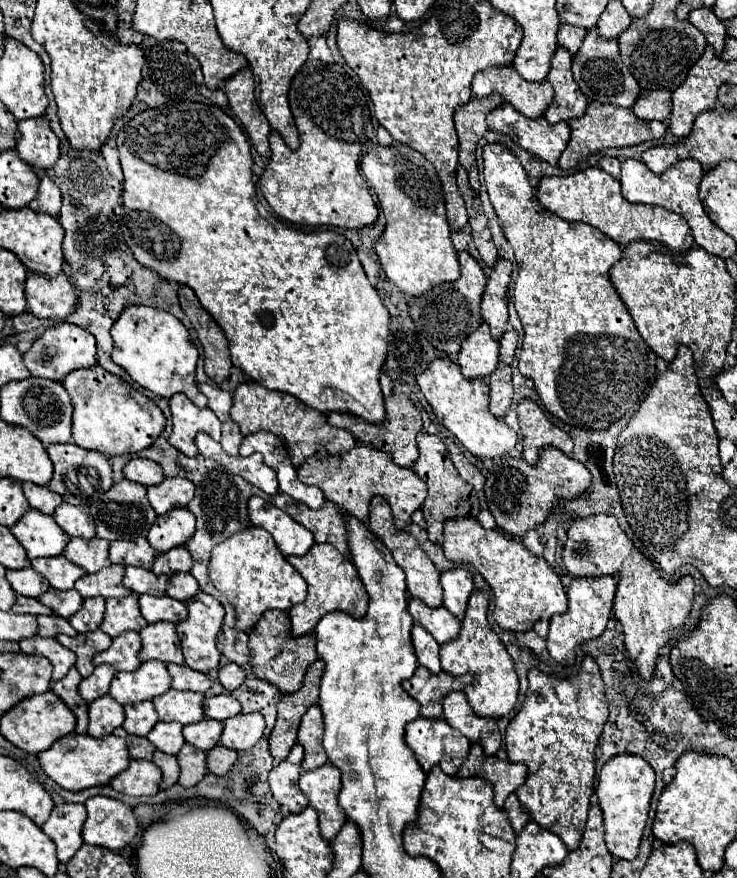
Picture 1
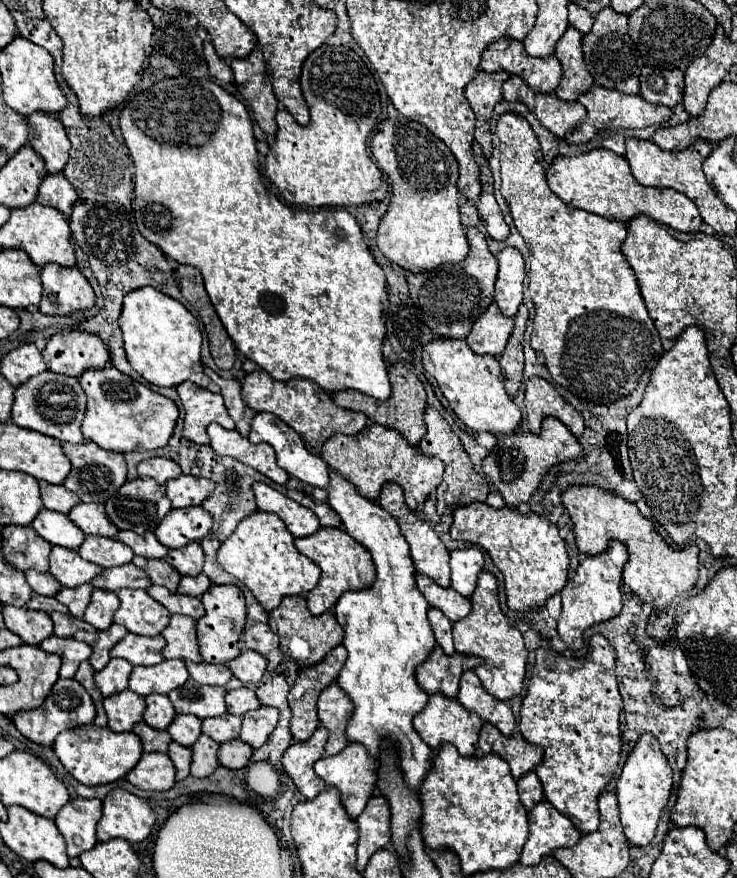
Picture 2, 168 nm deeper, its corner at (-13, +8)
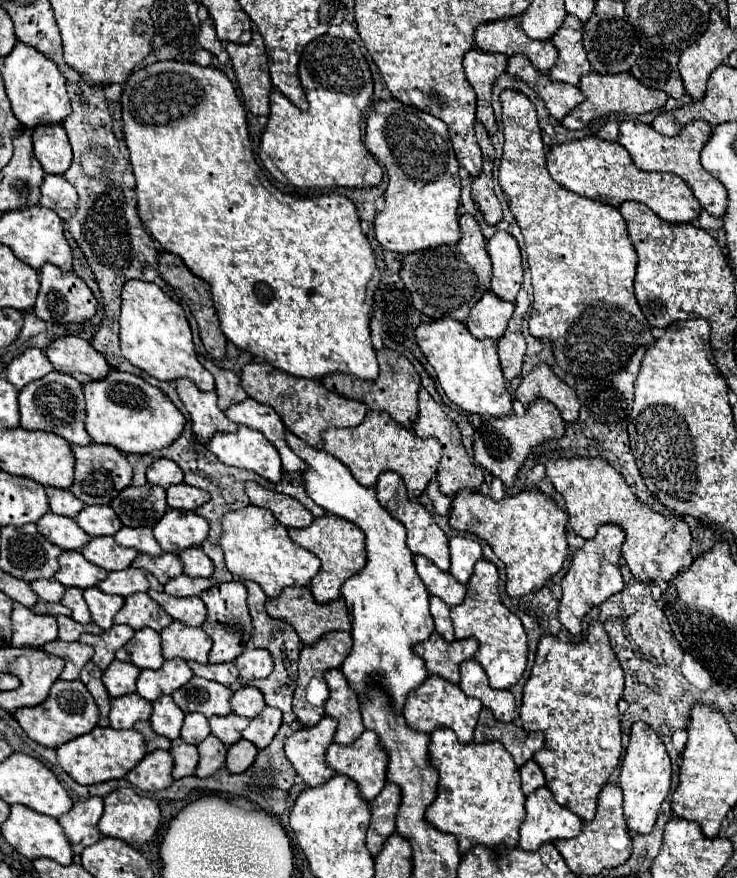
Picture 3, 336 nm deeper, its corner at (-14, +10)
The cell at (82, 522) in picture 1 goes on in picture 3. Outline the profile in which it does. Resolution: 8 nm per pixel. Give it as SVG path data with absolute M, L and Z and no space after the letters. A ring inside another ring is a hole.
M95 505L85 507L77 515L77 525L91 537L103 537L103 535L115 535L123 525L115 511L107 505Z

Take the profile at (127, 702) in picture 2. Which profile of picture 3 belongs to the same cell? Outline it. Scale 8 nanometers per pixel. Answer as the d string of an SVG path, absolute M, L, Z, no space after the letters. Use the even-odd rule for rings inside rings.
M123 695L111 701L109 721L113 729L133 729L137 721L147 721L151 717L151 703L133 695Z

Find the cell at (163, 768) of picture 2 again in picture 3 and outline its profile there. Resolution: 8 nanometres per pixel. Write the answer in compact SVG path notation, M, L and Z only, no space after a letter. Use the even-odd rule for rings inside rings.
M153 751L143 757L143 761L127 775L131 785L141 791L167 789L173 783L173 757L169 751Z

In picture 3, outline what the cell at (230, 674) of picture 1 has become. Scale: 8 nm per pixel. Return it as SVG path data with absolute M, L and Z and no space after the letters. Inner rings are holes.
M247 649L235 659L235 665L239 669L241 679L261 679L267 677L273 671L273 659L271 653L265 649Z

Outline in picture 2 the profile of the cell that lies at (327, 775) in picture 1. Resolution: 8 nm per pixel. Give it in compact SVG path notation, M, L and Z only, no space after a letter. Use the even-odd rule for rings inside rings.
M350 743L340 753L332 755L332 757L322 757L314 765L314 771L326 781L326 785L336 787L340 791L340 801L342 801L350 819L356 819L364 811L366 801L374 793L374 787L376 787L376 771L374 769L376 767L370 761L368 751L358 743Z

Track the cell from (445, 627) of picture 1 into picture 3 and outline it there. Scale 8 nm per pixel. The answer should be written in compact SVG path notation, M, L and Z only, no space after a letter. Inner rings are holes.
M415 555L415 567L419 577L423 579L427 591L431 595L437 595L443 599L449 607L455 607L463 603L465 597L465 585L459 583L455 577L451 577L447 571L439 571L427 557Z

